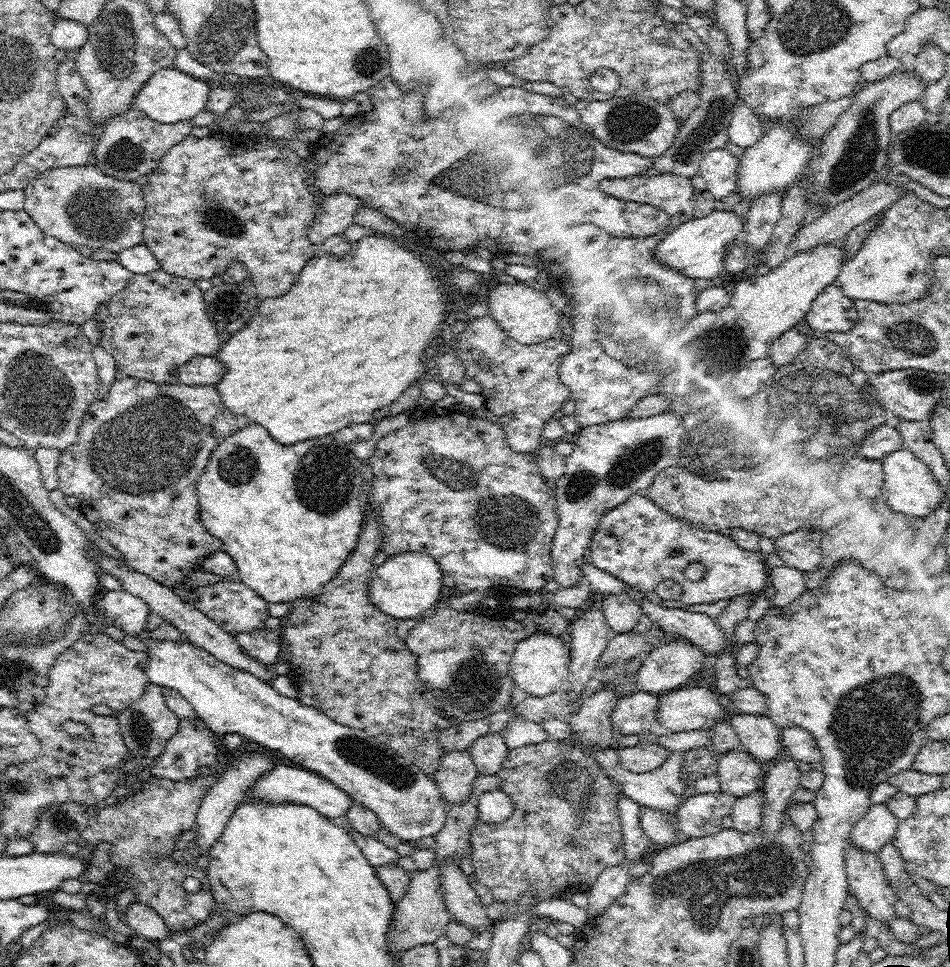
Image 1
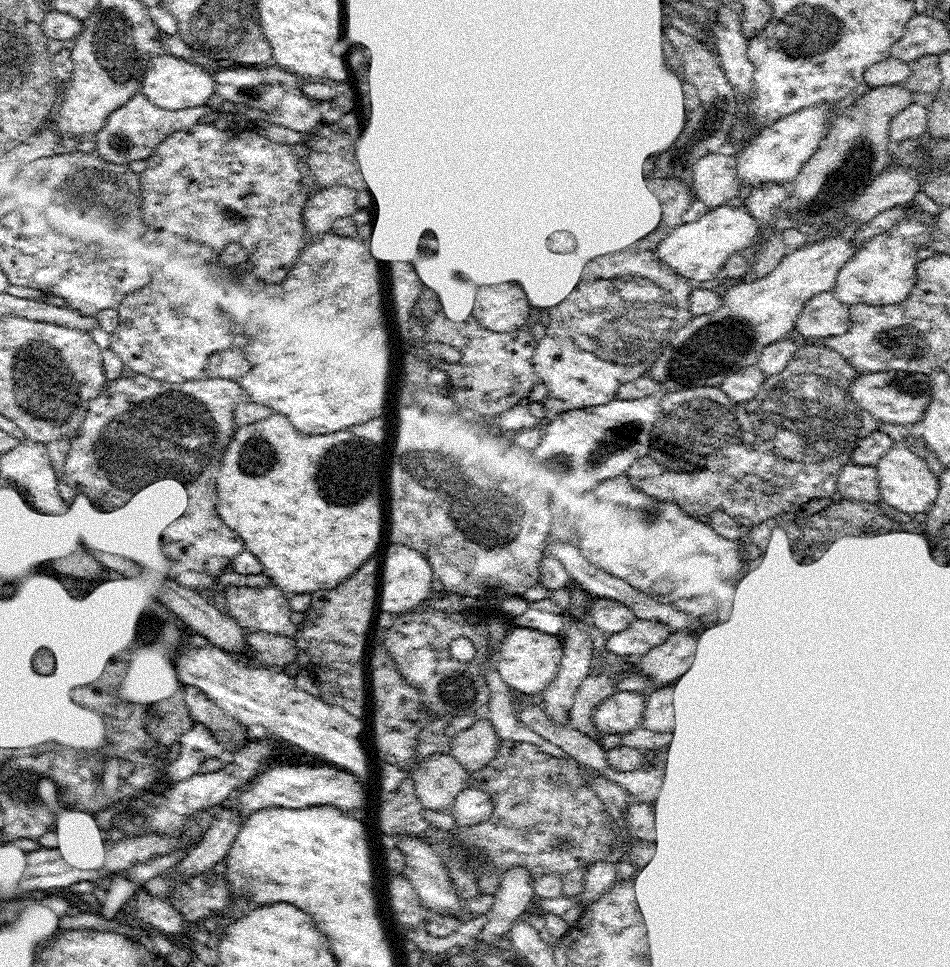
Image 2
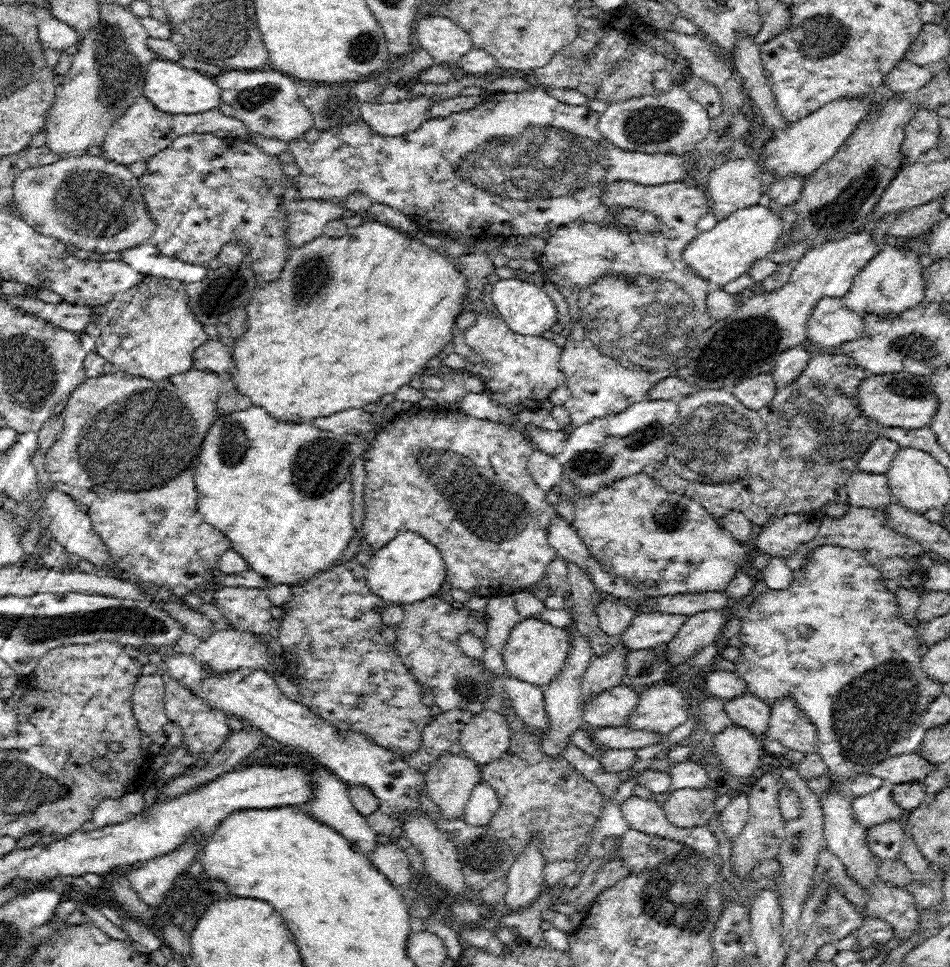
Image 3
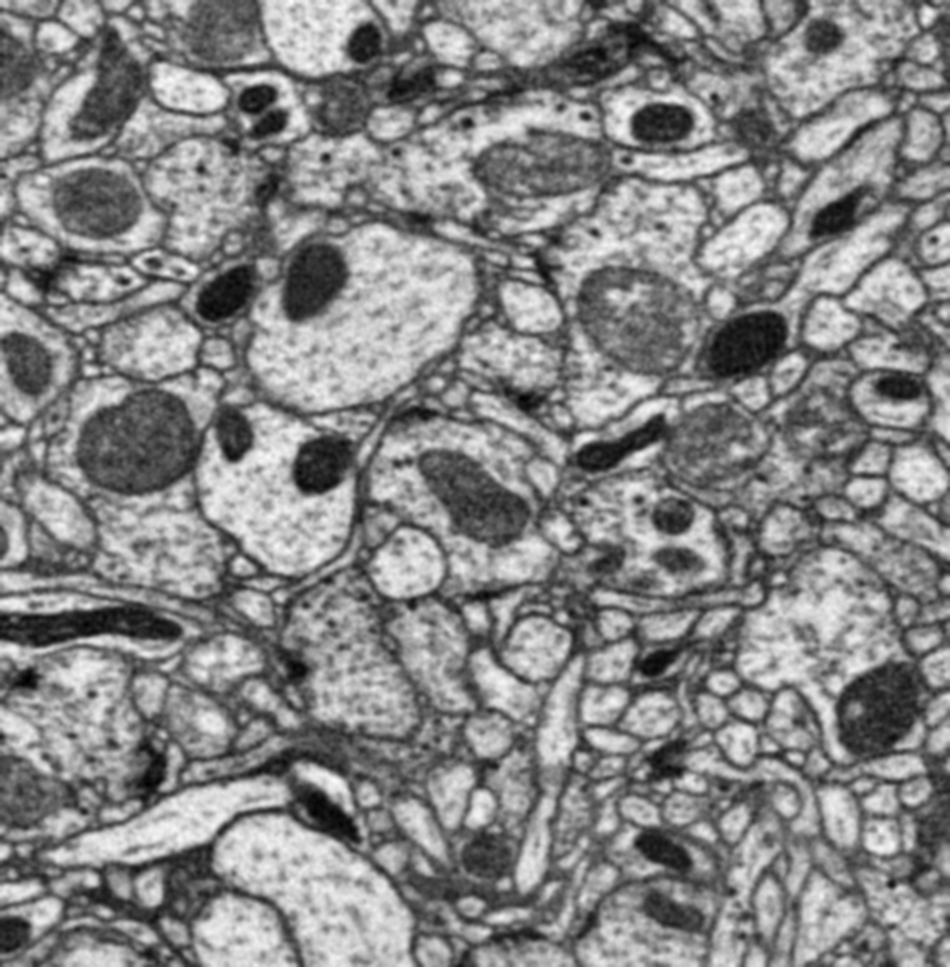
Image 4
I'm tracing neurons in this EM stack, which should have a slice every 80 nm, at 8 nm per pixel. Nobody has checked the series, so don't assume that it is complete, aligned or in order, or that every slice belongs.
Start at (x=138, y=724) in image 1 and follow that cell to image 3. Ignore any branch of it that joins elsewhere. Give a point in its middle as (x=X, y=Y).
(x=149, y=706)

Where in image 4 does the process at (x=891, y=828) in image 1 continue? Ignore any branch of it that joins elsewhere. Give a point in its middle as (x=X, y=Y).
(x=883, y=802)

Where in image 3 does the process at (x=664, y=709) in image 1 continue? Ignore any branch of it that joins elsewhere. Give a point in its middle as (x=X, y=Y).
(x=663, y=708)

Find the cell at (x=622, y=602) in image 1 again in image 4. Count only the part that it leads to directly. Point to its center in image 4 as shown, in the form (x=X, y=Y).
(x=613, y=624)

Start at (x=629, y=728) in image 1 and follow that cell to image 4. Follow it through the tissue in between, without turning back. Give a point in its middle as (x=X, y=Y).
(x=600, y=706)

